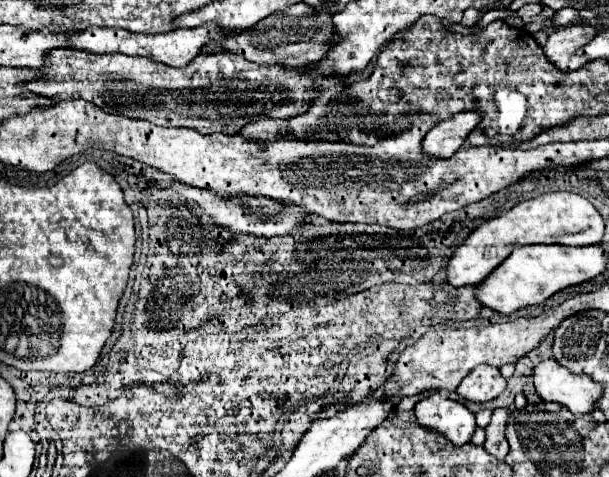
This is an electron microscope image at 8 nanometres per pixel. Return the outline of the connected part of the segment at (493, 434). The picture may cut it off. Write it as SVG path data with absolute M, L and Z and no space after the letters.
M496 408L492 414L492 422L486 426L486 442L484 448L494 454L498 460L504 460L508 454L508 440L506 440L506 422L512 416L512 408Z

